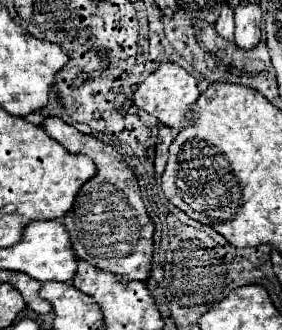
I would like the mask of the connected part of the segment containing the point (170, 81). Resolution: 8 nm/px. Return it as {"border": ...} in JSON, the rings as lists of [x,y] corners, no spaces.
{"border":[[[162,62],[136,90],[134,94],[134,104],[138,108],[142,108],[144,112],[156,116],[162,124],[166,124],[168,128],[176,128],[182,130],[186,126],[193,124],[192,120],[186,118],[190,106],[196,102],[196,98],[200,96],[200,90],[196,86],[194,76],[190,76],[182,66],[174,64],[174,62]]]}

